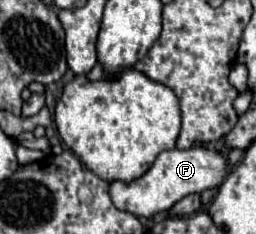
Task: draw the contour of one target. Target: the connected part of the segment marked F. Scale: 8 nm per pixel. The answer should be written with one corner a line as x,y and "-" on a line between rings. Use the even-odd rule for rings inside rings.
203,146
189,148
189,150
177,150
177,148
163,150
157,156
157,160
153,162
153,166
141,178
133,180
133,182
115,180
109,184
109,192
111,192
111,200
113,200
115,208
135,214
135,216
149,218
159,212
167,212
181,198
185,198
189,194
197,194
207,188
219,186
227,172
229,172
227,160
219,152
207,150

